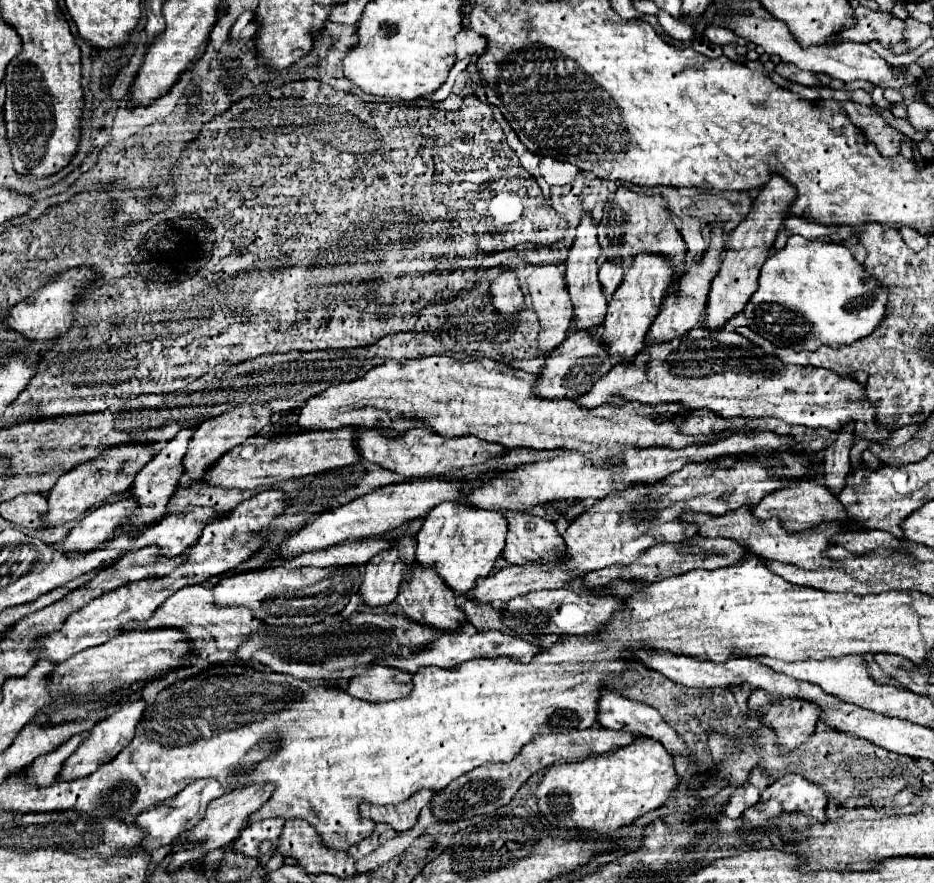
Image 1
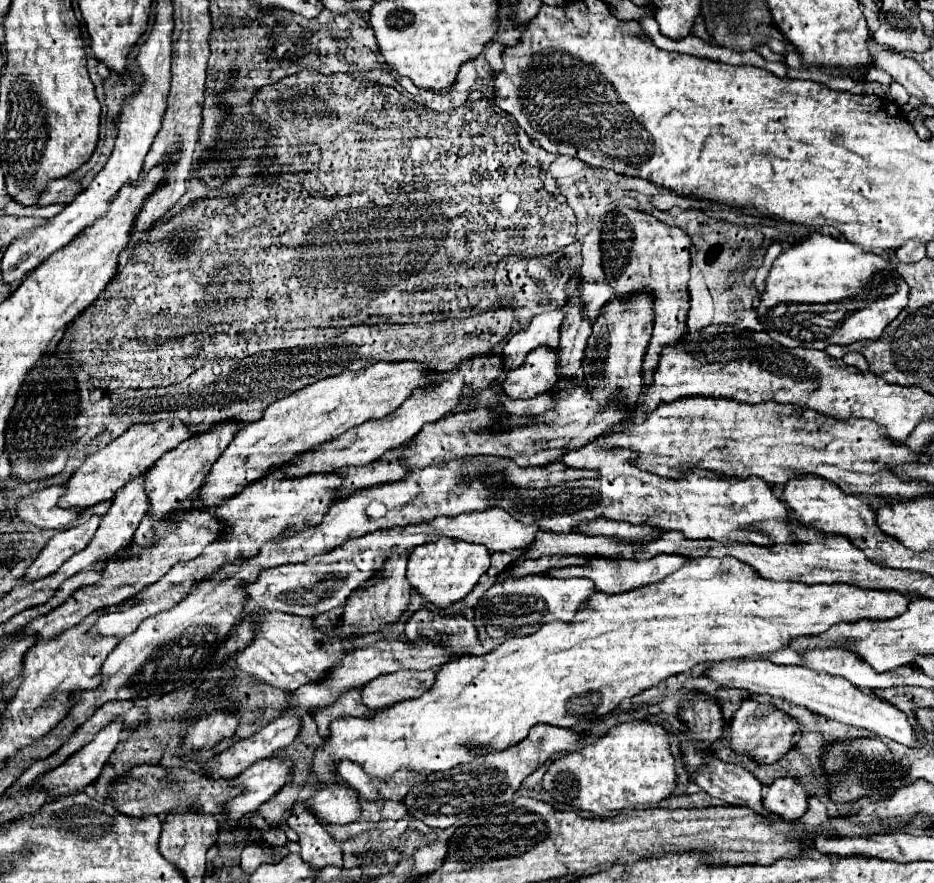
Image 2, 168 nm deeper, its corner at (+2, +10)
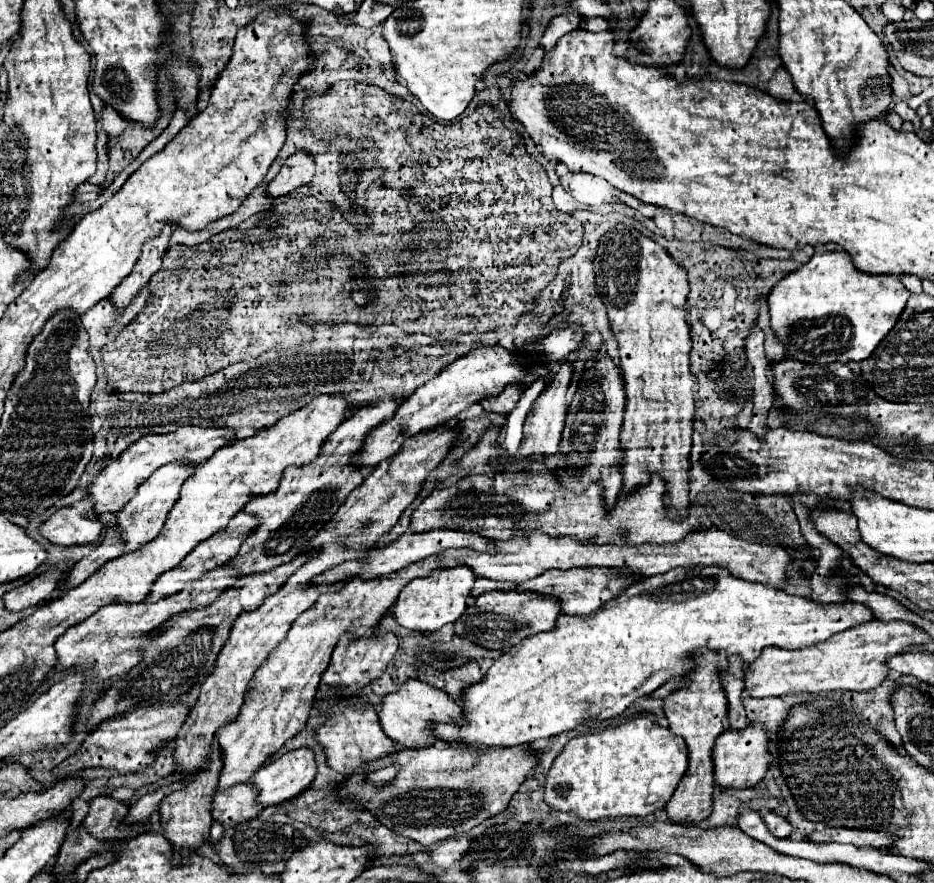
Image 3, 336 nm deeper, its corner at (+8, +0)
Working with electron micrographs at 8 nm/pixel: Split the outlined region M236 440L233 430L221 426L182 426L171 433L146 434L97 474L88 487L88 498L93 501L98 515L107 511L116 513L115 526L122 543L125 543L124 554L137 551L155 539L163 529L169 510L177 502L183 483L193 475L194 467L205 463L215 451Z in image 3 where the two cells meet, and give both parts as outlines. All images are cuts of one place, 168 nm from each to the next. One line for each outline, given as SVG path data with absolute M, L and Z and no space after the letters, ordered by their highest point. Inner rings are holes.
M182 426L171 433L157 435L146 434L141 437L139 441L135 441L129 448L126 448L126 450L121 453L120 457L118 457L117 460L112 461L106 469L103 469L97 474L93 484L88 487L88 498L93 501L94 511L95 513L98 513L98 515L107 513L107 511L117 514L118 512L121 512L121 508L131 502L131 499L133 499L139 486L142 485L142 483L145 483L157 469L176 462L180 462L184 466L200 466L202 463L205 463L205 461L210 459L215 451L220 450L221 447L225 445L236 442L236 440L237 436L233 433L233 430L221 426L209 426L209 428Z
M176 462L157 469L145 483L139 486L131 502L127 503L125 507L121 508L121 512L116 514L115 526L118 527L122 543L125 543L124 554L137 551L140 547L153 541L161 532L169 510L172 509L173 504L180 496L183 483L193 473L194 467L184 466L180 462Z

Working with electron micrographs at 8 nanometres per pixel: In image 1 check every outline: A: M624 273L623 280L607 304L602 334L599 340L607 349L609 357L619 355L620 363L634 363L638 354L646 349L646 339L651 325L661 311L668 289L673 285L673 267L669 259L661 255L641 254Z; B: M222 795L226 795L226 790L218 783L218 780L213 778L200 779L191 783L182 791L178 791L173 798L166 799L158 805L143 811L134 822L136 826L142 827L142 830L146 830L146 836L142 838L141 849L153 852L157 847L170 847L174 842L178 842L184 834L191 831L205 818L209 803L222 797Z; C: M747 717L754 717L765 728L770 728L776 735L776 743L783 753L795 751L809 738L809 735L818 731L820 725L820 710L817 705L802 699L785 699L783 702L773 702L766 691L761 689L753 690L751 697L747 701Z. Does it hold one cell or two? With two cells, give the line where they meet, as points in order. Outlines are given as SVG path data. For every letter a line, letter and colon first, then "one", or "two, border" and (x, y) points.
A: one
B: one
C: one

